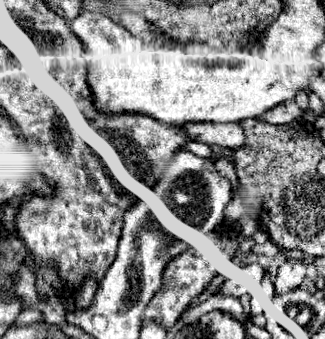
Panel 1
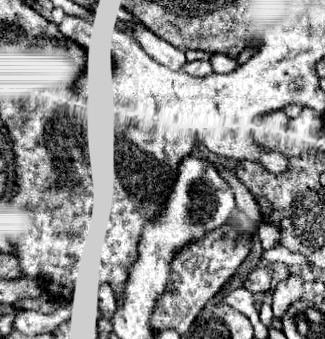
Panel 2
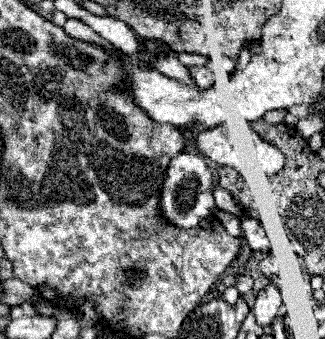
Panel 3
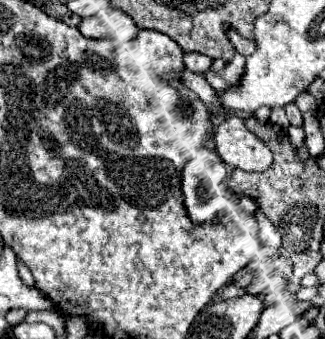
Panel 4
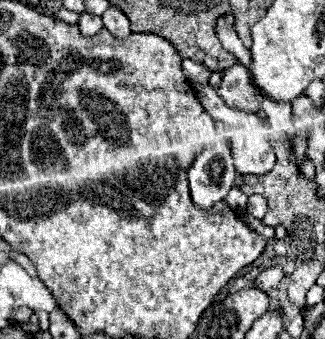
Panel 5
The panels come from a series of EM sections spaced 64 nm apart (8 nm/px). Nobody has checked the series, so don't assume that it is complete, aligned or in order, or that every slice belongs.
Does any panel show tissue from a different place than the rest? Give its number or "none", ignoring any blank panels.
none

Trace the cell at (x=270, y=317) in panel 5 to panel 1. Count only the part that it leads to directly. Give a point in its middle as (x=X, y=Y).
(x=291, y=274)

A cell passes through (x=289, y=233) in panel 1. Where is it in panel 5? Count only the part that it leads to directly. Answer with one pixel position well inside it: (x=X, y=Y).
(x=292, y=201)

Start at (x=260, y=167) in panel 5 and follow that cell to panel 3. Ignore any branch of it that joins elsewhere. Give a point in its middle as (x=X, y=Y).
(x=221, y=144)

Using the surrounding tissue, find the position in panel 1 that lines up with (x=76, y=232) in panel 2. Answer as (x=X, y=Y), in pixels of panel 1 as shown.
(x=80, y=235)

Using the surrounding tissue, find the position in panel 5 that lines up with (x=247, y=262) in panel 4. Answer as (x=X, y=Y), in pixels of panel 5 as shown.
(x=248, y=259)

